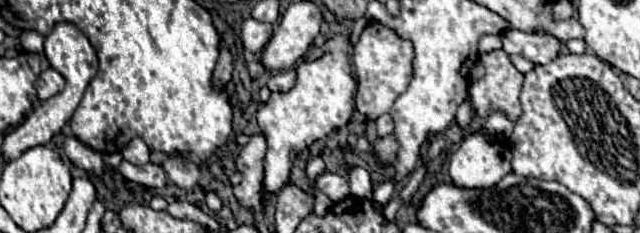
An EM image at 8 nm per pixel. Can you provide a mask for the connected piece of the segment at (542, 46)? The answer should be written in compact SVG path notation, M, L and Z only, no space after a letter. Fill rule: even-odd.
M507 29L503 35L503 49L509 53L509 55L521 55L533 63L551 63L563 43L557 39L557 37L537 37L537 31L535 33L525 33L525 31L517 31L517 29Z

